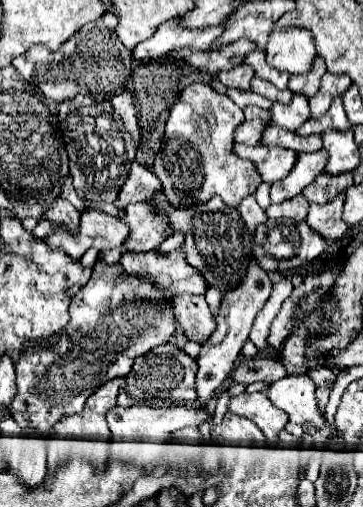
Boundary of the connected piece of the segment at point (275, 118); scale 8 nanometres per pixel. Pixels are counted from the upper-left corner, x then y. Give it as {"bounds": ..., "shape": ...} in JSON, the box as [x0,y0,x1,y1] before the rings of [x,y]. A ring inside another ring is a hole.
{"bounds":[271,95,311,129],"shape":[[[293,95],[293,101],[287,103],[287,105],[281,105],[281,103],[273,103],[271,105],[271,125],[277,125],[277,127],[283,127],[283,129],[299,129],[311,115],[309,115],[309,109],[307,109],[307,97],[305,95]]]}

